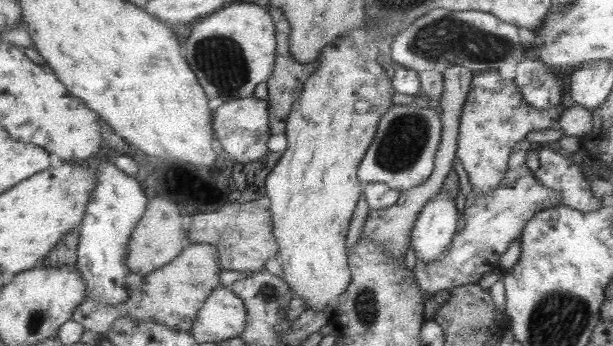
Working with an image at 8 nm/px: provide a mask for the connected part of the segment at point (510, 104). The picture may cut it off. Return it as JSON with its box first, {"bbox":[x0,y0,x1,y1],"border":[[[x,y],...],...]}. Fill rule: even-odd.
{"bbox":[458,70,564,193],"border":[[[497,70],[475,72],[461,118],[458,143],[458,157],[467,171],[473,190],[480,193],[495,191],[505,177],[511,147],[533,130],[555,127],[564,109],[563,104],[545,110],[531,109],[522,99],[520,88],[513,80],[502,79]]]}

